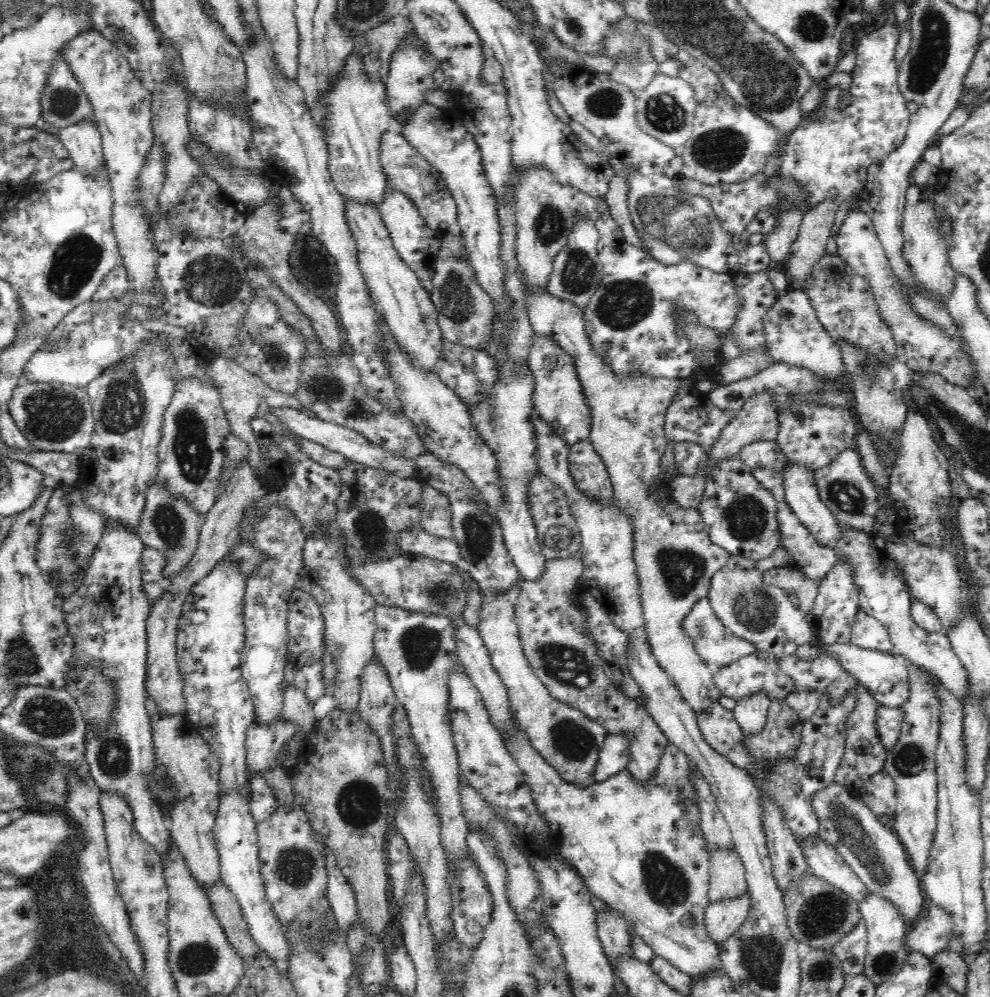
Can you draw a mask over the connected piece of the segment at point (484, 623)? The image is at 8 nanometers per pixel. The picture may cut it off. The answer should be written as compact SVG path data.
M520 577L516 586L512 586L512 590L508 592L482 596L479 634L490 654L494 669L508 690L511 711L517 719L519 728L528 735L530 745L558 771L562 780L586 788L596 783L594 768L608 731L600 723L588 718L581 710L557 701L533 672L523 654L515 618L515 606L522 581L524 580Z

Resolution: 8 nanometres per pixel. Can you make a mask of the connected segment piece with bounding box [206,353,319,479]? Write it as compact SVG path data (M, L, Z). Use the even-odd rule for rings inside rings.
M218 353L215 356L214 361L206 368L206 374L211 384L217 386L217 391L220 395L220 400L222 403L222 408L224 413L226 413L226 421L230 425L231 432L238 436L238 439L246 441L248 443L248 464L256 476L264 476L269 479L268 472L259 473L261 456L259 451L259 444L253 435L253 430L250 426L250 420L257 417L257 408L259 407L259 402L262 397L266 399L266 403L271 406L271 408L295 408L298 411L306 414L306 416L314 419L319 419L319 417L314 412L309 412L305 410L300 404L300 401L296 400L295 396L290 396L285 394L280 390L272 390L272 387L268 386L263 380L260 380L253 374L246 372L242 365L238 364L234 359Z

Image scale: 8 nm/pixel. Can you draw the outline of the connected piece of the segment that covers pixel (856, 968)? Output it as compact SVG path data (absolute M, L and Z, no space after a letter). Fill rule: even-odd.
M862 919L851 934L846 934L842 941L834 944L829 950L840 960L844 974L854 976L865 971L867 948L867 926Z

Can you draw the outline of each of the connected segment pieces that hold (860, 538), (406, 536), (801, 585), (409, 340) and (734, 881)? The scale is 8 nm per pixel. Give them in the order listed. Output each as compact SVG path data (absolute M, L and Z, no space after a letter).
M842 528L838 542L832 546L852 564L854 583L858 587L859 607L887 628L895 648L894 654L908 659L936 677L962 704L966 702L970 682L962 661L953 652L950 640L942 633L929 634L916 625L911 616L913 597L904 582L895 560L884 547L885 539L858 529Z
M424 529L400 532L398 547L400 547L400 552L424 555L453 565L463 565L460 547L454 538L448 539L432 535Z
M792 566L778 567L763 572L763 581L768 585L783 588L789 594L795 594L800 602L799 609L805 614L812 612L819 582L812 580L802 571Z
M345 201L345 208L346 221L357 242L359 268L368 287L371 302L381 314L401 351L411 358L412 364L432 372L441 355L443 334L437 321L438 311L431 299L431 293L420 285L420 279L402 261L394 248L379 207Z
M735 849L711 850L709 901L739 897L748 892L745 866Z

